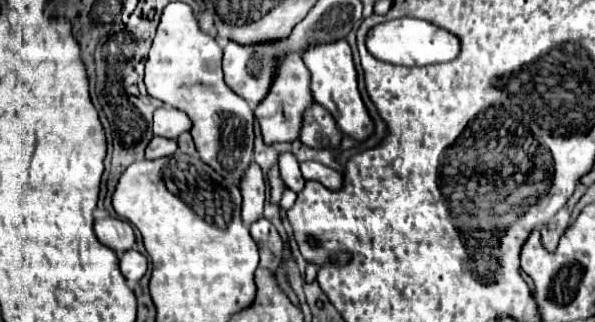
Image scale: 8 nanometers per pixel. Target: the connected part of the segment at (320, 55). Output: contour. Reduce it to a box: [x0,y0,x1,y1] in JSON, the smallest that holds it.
[303,39,375,141]

